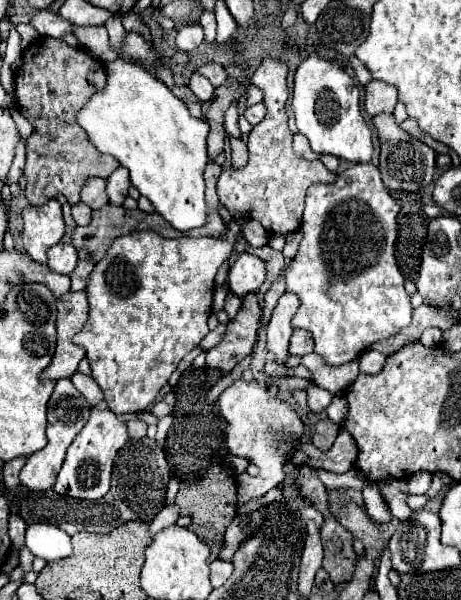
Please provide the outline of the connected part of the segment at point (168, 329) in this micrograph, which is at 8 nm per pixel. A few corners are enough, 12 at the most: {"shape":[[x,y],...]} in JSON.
{"shape":[[115,239],[73,337],[113,413],[209,333],[225,239]]}

